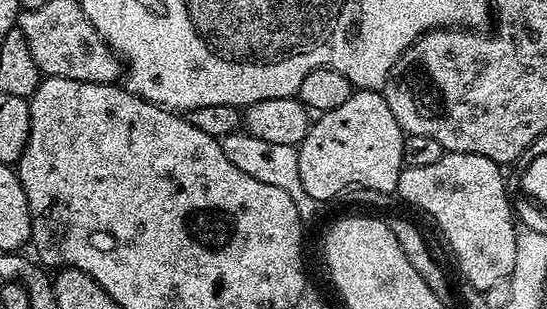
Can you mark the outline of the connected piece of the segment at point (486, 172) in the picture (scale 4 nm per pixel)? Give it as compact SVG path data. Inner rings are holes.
M444 153L437 164L425 168L404 168L399 172L398 197L420 206L439 225L449 249L455 253L462 281L473 284L474 288L485 291L498 279L511 277L517 260L517 218L509 197L509 189L503 183L500 163L476 154Z

